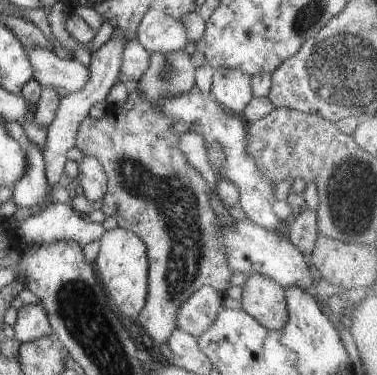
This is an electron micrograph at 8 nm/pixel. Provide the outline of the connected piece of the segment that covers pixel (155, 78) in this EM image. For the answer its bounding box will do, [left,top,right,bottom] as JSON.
[76,50,232,345]

